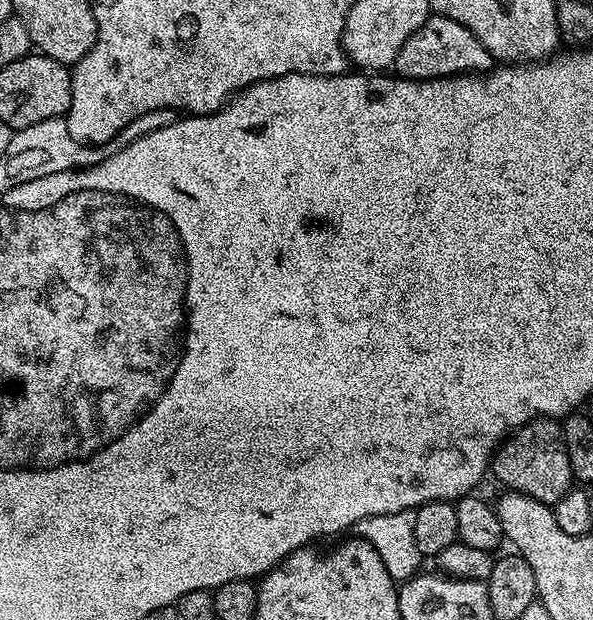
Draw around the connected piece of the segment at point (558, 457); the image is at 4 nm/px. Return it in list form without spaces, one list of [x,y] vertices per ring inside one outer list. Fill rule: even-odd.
[[[537,417],[522,425],[516,433],[506,437],[493,454],[492,476],[497,476],[506,490],[539,499],[539,503],[550,507],[563,499],[574,480],[561,427],[562,422],[552,417]]]

